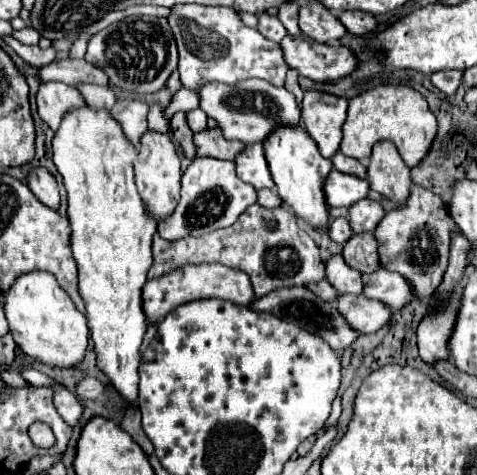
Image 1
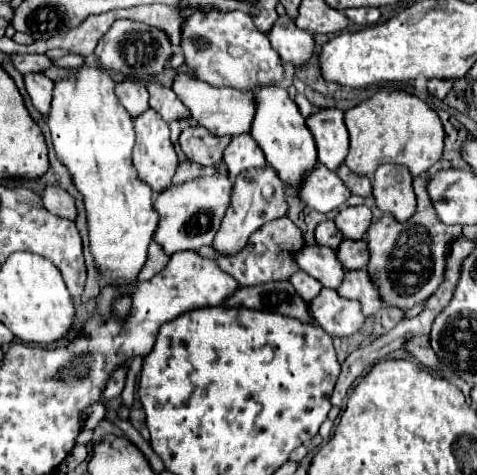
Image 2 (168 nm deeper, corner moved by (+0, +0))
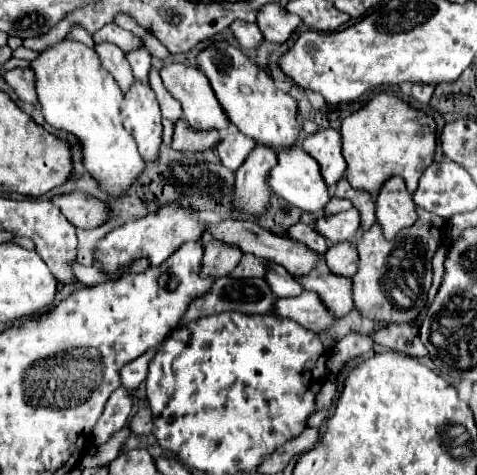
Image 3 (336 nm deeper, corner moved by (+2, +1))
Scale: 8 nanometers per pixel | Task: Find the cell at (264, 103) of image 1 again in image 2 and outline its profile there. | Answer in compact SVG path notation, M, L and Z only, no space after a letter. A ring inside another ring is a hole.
M179 72L175 76L171 88L177 94L177 98L187 106L191 118L195 118L199 122L199 126L205 126L211 134L239 136L239 134L247 134L251 130L251 118L255 116L255 102L253 102L251 90L211 86L187 72Z

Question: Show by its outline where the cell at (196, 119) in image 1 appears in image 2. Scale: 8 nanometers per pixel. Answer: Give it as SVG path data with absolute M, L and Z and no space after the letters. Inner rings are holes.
M149 82L147 84L147 90L149 90L149 106L153 110L157 110L165 122L171 122L171 120L183 120L187 118L187 110L181 102L177 102L175 98L175 92L159 82Z

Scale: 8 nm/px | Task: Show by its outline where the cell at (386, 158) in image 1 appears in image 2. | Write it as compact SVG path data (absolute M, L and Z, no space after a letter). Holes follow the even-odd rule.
M383 164L373 176L373 196L377 208L391 214L397 222L407 222L415 214L411 180L409 170L399 164Z

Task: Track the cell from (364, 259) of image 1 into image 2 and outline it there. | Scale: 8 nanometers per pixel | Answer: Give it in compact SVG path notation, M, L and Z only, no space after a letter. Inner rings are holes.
M343 240L337 248L337 258L345 270L365 268L369 262L369 250L367 250L363 240L359 240L359 242Z

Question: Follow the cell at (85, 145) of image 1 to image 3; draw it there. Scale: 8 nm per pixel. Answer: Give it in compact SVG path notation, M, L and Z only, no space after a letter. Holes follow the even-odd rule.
M59 41L31 63L37 75L37 97L45 121L57 131L77 137L83 165L99 189L111 197L125 197L145 169L133 135L125 131L121 117L121 89L109 71L103 69L97 53L77 41Z

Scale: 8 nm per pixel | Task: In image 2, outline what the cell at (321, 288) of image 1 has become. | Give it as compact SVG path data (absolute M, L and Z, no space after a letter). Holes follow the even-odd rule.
M295 272L291 278L289 278L289 284L295 288L295 292L305 300L309 302L311 298L315 298L315 294L319 294L319 290L323 286L319 286L319 282L315 282L315 278L311 278L309 274L305 272Z

